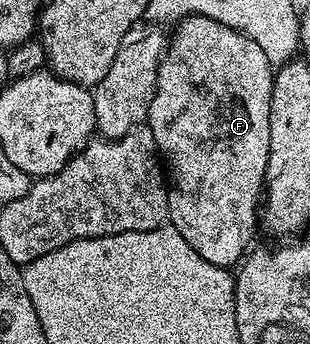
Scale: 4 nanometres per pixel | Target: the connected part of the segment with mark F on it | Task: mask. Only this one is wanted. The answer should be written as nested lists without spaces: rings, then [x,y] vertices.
[[[187,16],[177,21],[175,28],[178,29],[172,32],[166,55],[158,67],[156,94],[148,117],[152,138],[156,138],[168,173],[168,224],[196,254],[200,254],[200,258],[221,268],[230,268],[247,255],[254,228],[256,232],[260,224],[260,201],[268,170],[270,99],[275,69],[252,38],[212,18]]]

